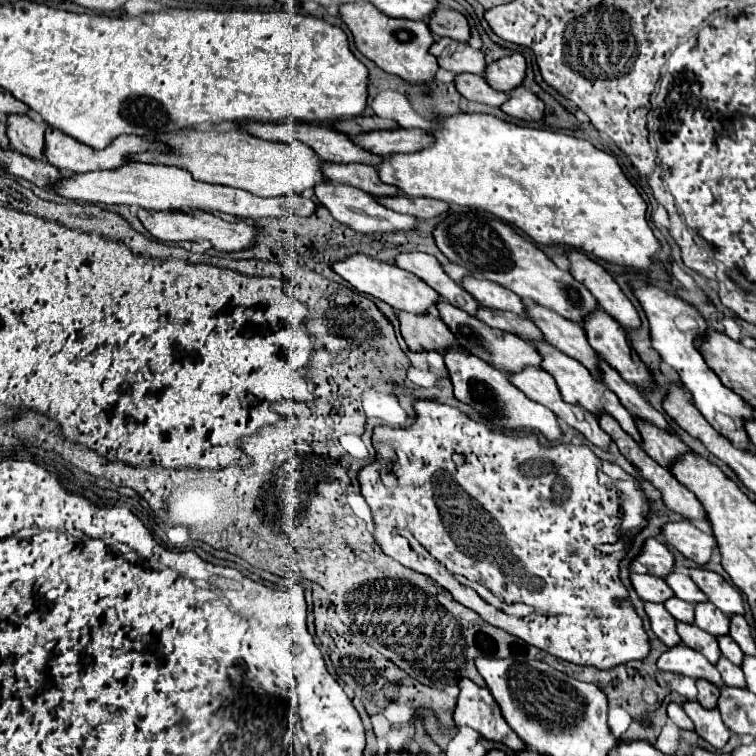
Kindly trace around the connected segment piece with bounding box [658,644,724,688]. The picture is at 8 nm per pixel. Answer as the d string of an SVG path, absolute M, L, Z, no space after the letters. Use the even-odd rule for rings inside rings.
M678 644L676 648L670 648L668 652L664 652L658 660L658 668L668 670L668 672L678 672L678 674L690 676L694 680L708 680L710 684L714 684L718 688L724 686L716 666L710 664L700 652L684 646L684 644Z

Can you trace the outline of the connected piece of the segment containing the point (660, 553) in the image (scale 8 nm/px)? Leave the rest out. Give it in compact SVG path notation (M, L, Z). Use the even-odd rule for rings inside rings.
M650 538L646 540L642 554L632 562L632 572L666 578L674 572L674 556L656 538Z

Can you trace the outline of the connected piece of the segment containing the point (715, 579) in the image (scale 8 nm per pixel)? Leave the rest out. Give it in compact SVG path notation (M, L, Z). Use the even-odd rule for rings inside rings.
M698 568L698 570L690 570L690 576L698 584L698 588L710 598L710 602L718 606L726 616L744 614L744 602L740 592L720 574Z

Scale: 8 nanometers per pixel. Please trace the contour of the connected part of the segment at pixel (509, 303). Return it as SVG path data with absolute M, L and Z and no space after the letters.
M464 276L460 280L460 286L472 294L472 298L486 308L496 308L496 310L508 310L514 314L524 316L524 308L526 304L520 300L520 296L516 296L514 292L506 290L500 284L492 284L486 278L480 276Z

